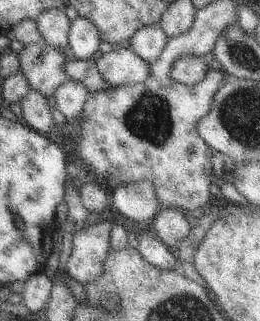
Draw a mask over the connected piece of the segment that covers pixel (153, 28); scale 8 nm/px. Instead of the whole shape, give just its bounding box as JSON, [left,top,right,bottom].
[130,22,170,66]

